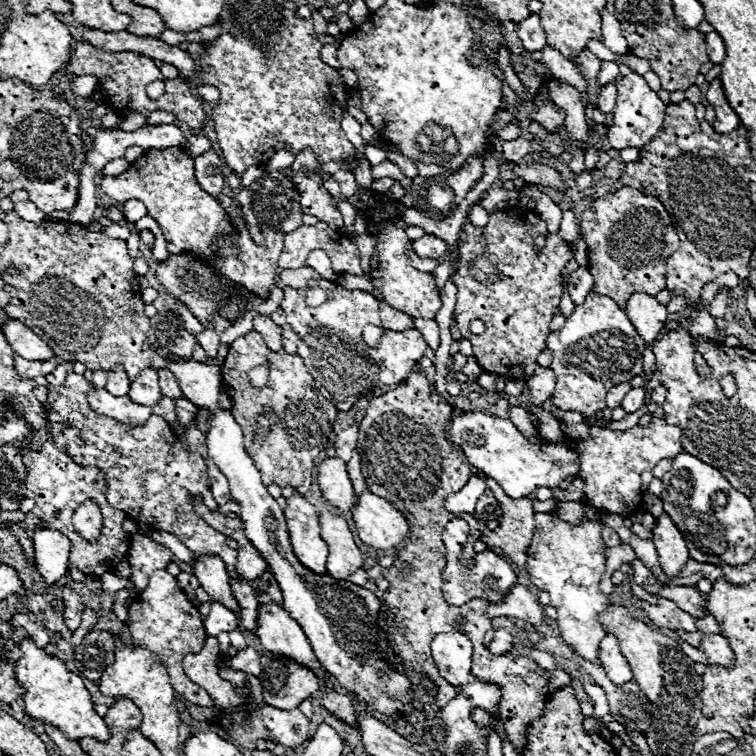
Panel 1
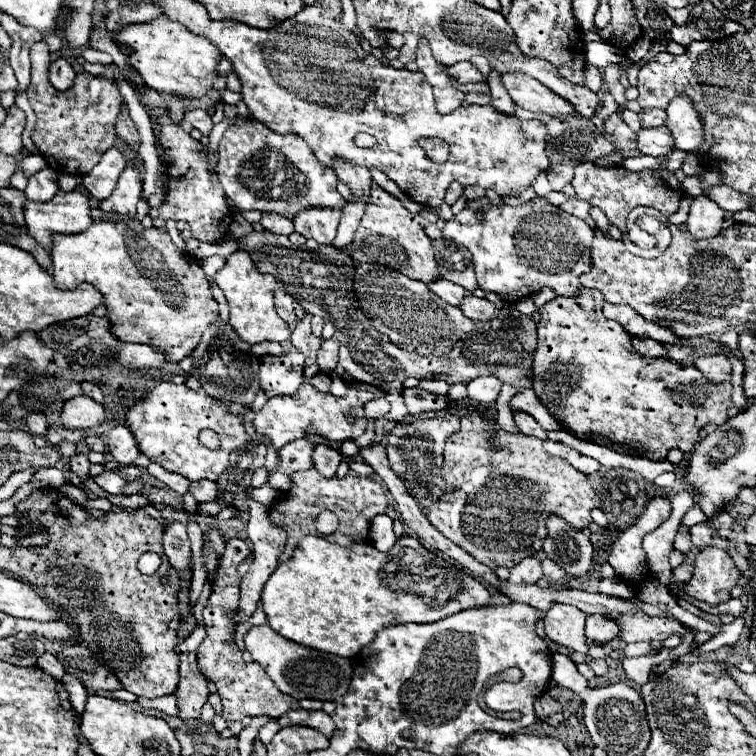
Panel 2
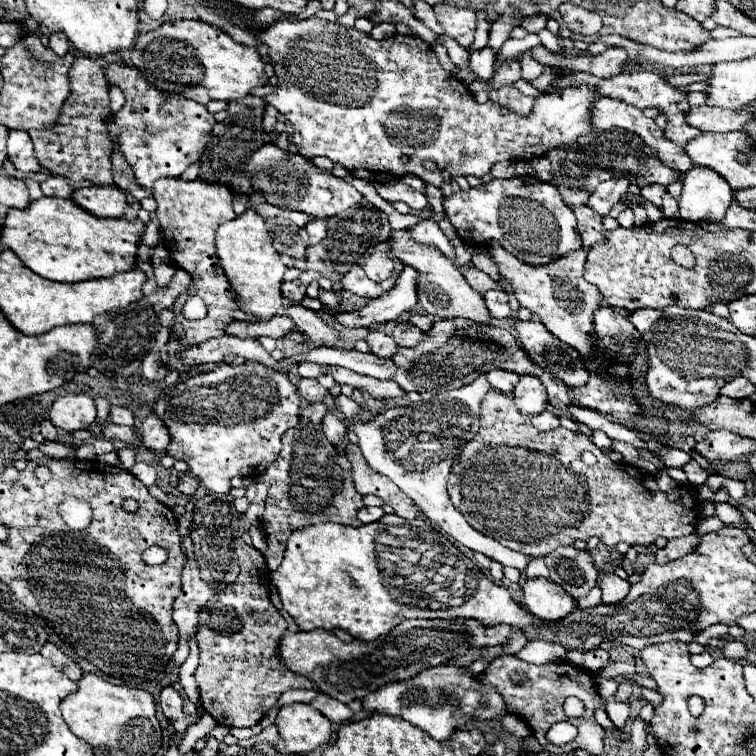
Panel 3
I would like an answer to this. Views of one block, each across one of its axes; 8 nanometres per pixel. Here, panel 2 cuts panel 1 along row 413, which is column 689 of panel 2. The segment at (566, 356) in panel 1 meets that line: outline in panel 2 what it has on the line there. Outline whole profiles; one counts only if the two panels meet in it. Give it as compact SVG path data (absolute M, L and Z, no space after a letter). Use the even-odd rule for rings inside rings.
M704 548L696 554L694 572L690 582L686 582L686 594L692 600L718 606L722 602L728 602L730 590L738 584L738 578L742 578L742 572L730 558L726 550L720 548Z

